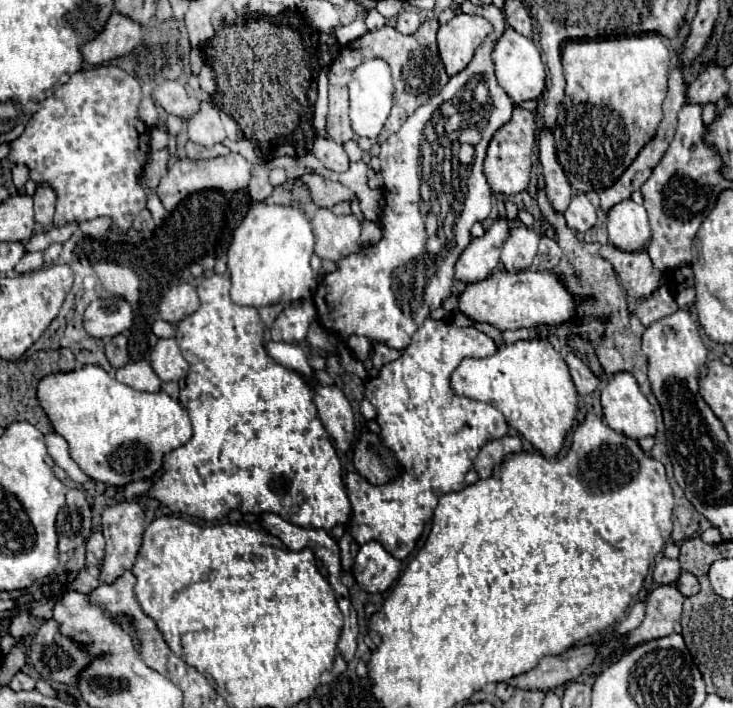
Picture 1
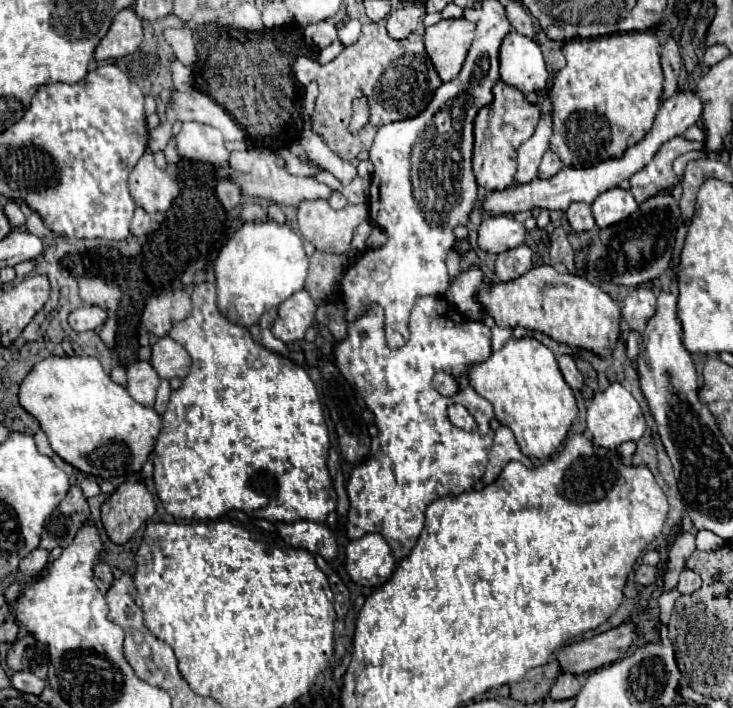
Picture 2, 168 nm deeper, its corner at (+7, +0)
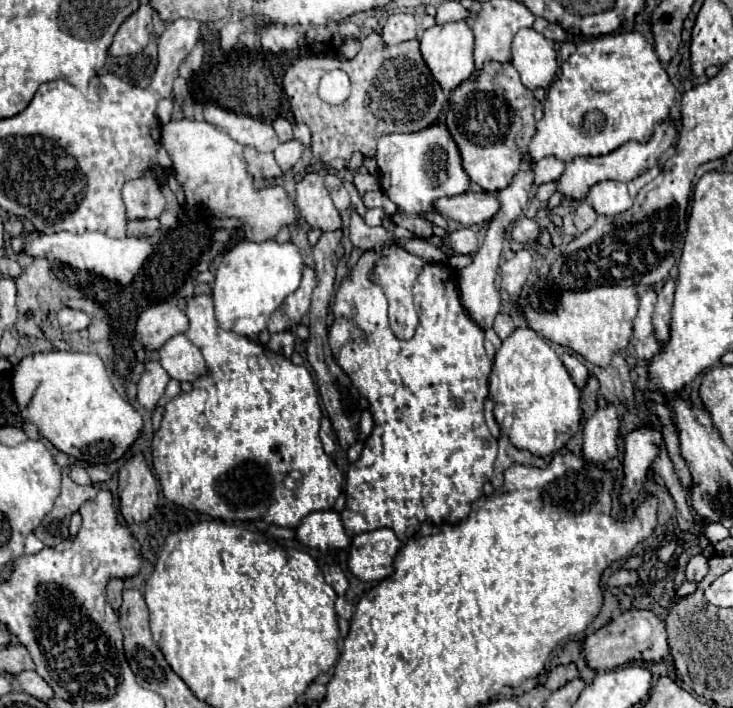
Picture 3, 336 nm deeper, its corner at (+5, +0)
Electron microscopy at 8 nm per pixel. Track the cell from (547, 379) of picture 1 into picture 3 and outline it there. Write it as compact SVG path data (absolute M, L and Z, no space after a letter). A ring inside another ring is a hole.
M528 327L516 329L496 351L488 389L502 433L512 439L512 445L536 457L562 449L580 427L580 389L572 383L552 347Z

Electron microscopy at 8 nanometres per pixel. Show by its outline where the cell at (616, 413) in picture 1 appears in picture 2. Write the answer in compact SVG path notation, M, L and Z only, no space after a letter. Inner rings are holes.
M610 383L606 391L596 393L592 397L592 403L590 403L588 415L586 415L586 423L588 423L586 435L590 437L590 441L596 447L610 447L610 449L616 449L618 445L626 443L626 441L638 441L646 429L638 401L620 383Z

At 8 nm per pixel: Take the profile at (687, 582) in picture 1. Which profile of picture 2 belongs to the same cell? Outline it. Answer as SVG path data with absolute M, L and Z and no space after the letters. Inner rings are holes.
M684 569L680 573L680 581L678 581L678 591L680 593L694 593L700 585L702 585L702 579L692 569Z

